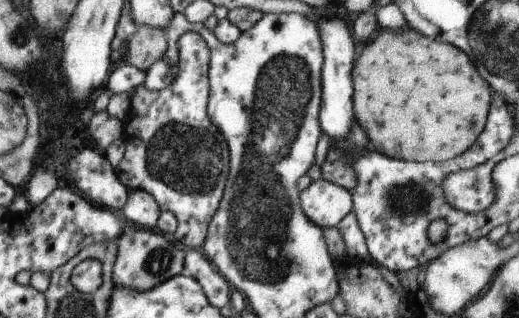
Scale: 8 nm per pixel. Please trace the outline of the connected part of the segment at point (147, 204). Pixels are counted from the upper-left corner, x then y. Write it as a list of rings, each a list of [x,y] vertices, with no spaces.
[[[133,190],[133,192],[129,192],[129,198],[127,198],[121,214],[135,228],[155,230],[157,220],[161,216],[161,208],[157,206],[157,202],[153,200],[151,194],[147,194],[143,190]]]

